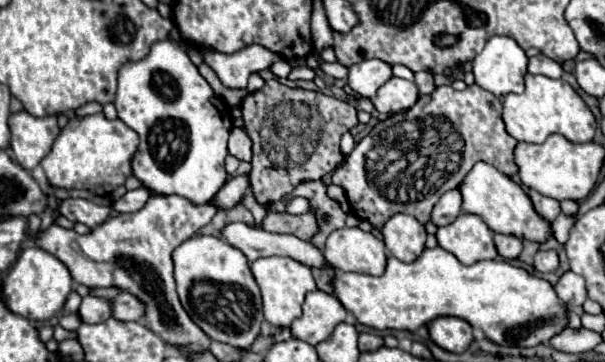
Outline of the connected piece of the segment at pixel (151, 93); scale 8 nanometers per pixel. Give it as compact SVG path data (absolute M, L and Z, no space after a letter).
M169 39L157 41L145 59L121 67L115 107L119 119L137 131L141 139L133 159L135 177L155 193L177 193L195 205L211 203L213 195L217 195L227 179L223 161L227 157L227 137L233 127L231 107L213 93L211 85L201 77L189 55L177 43Z

